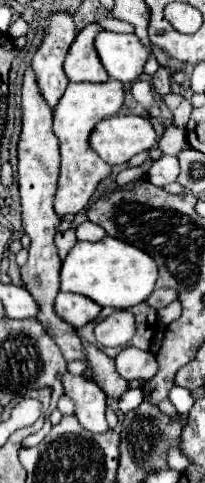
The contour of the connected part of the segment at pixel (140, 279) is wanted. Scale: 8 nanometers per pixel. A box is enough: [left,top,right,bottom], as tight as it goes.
[61,236,157,310]

